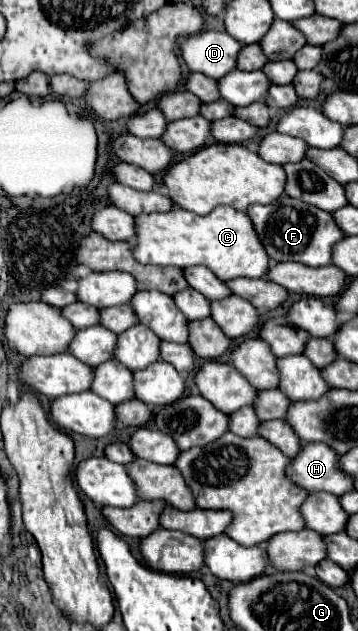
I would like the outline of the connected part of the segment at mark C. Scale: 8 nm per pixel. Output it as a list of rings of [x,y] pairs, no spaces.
[[[219,205],[213,209],[213,213],[199,217],[195,213],[189,213],[185,209],[171,209],[169,213],[149,213],[149,215],[137,215],[135,217],[135,239],[133,239],[133,257],[141,265],[173,265],[173,267],[193,267],[193,265],[203,265],[209,267],[221,281],[237,279],[237,277],[265,277],[269,269],[269,257],[265,255],[265,249],[261,241],[257,239],[257,233],[253,229],[253,223],[243,211],[237,211],[233,207]]]

